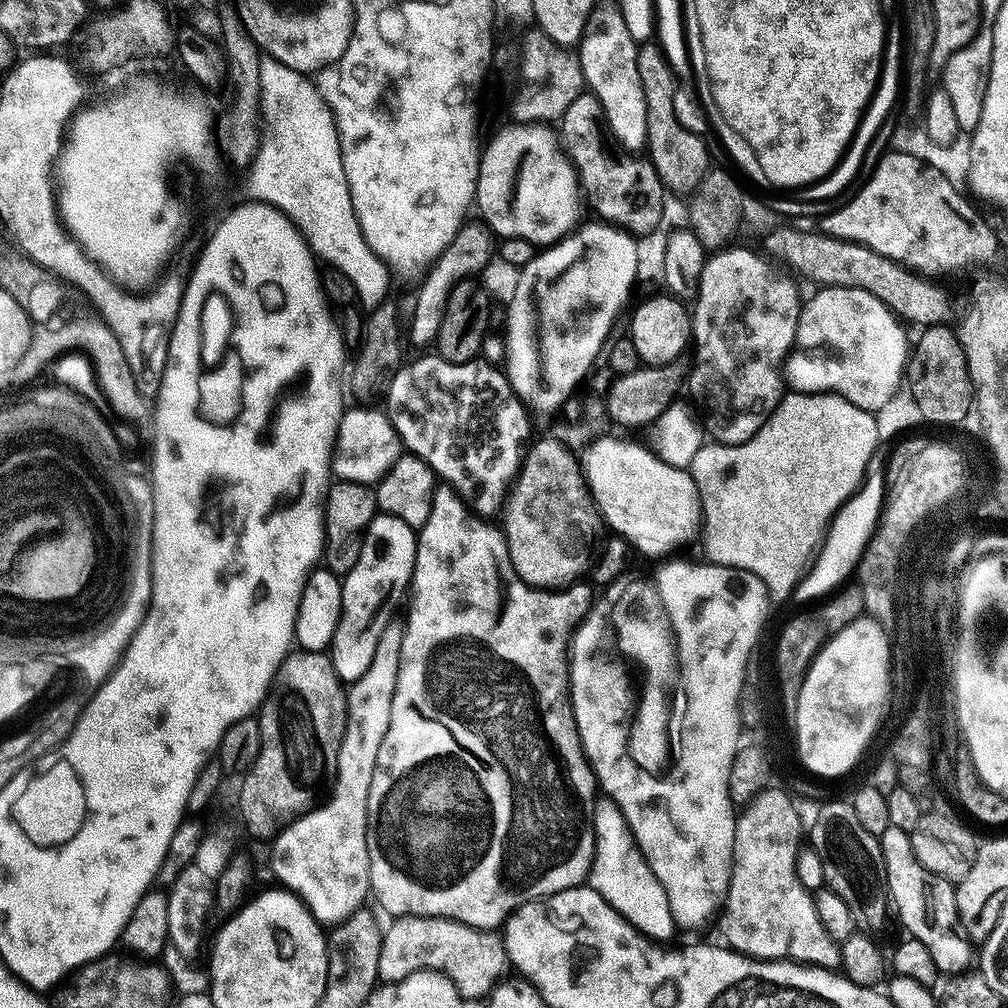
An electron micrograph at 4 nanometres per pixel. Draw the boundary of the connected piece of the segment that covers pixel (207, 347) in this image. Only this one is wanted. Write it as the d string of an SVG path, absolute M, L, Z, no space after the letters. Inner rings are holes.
M220 292L208 295L200 319L200 360L206 369L201 376L196 376L196 416L208 420L208 424L221 424L244 412L244 396L240 394L241 381L232 380L232 362L228 358L223 360L231 343L234 324L235 317L225 296ZM222 360L218 368L212 369Z

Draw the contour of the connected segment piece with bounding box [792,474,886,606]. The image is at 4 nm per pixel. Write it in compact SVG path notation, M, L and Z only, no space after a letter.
M869 474L864 482L858 484L858 498L852 500L852 502L842 510L842 514L838 516L838 520L836 520L836 524L834 524L834 530L832 530L832 534L830 534L828 546L826 546L826 550L824 550L822 562L818 562L817 566L814 566L813 576L810 576L810 580L808 580L808 582L796 592L796 596L792 598L797 606L804 606L809 602L819 601L843 585L840 583L851 574L852 567L854 567L856 563L857 565L861 563L862 557L865 554L865 548L869 545L873 531L881 518L882 505L885 503L885 500L886 484L879 475L876 477L876 474Z

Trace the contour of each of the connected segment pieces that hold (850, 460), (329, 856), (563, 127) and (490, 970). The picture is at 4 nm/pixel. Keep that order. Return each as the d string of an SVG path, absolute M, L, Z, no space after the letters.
M785 391L784 396L778 402L778 406L770 414L770 418L754 434L752 440L741 444L717 444L715 442L704 442L697 453L694 454L690 467L690 475L696 493L699 496L700 510L702 513L702 540L704 536L704 552L713 564L721 564L727 568L737 568L743 572L749 572L759 578L761 583L769 592L788 592L792 588L792 582L796 580L796 571L804 564L804 556L812 552L812 544L816 544L816 536L820 536L820 528L824 528L824 520L828 520L828 512L848 496L848 488L856 484L856 476L860 476L860 468L870 468L873 463L872 455L876 452L876 446L881 443L878 436L878 426L873 413L859 409L853 402L848 402L844 396L833 392L797 392Z
M393 622L386 626L386 630L382 632L382 638L378 640L378 647L374 650L374 659L370 662L370 667L366 670L366 674L362 674L362 678L351 681L350 687L347 689L348 698L348 725L344 731L342 738L342 746L338 754L338 762L334 773L334 783L331 785L332 797L323 804L317 803L308 809L303 816L296 817L295 820L285 823L283 827L275 833L272 844L272 872L277 876L279 883L287 888L289 892L296 893L300 901L308 907L309 912L315 920L319 920L321 925L334 926L338 922L351 915L353 911L361 907L365 903L364 899L369 899L372 883L370 882L370 854L368 853L368 799L370 798L370 782L374 778L374 770L378 762L378 750L382 746L382 738L386 738L386 730L390 726L390 706L394 702L394 694L396 693L396 683L398 682L398 662L402 654L402 638L404 637L403 623Z
M581 92L570 106L566 106L558 121L561 145L576 169L583 199L597 212L601 221L615 224L633 234L647 234L661 227L663 196L666 191L651 159L629 154L614 146L602 123L604 111L591 92Z
M398 916L391 923L383 929L381 954L378 957L377 974L381 981L393 984L409 976L411 972L443 972L446 978L450 978L450 982L454 982L461 996L478 1000L487 997L505 979L507 972L504 971L509 971L508 951L504 949L503 939L495 931L471 928L468 924L445 920L442 916Z

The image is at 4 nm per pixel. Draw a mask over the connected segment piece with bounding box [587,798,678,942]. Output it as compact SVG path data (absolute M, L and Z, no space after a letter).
M607 798L597 799L592 811L592 829L596 835L596 853L592 859L592 869L588 872L587 883L598 890L598 894L602 894L604 901L619 916L623 916L649 940L671 941L668 939L678 932L678 923L666 898L666 890L645 862L626 818L615 802Z

